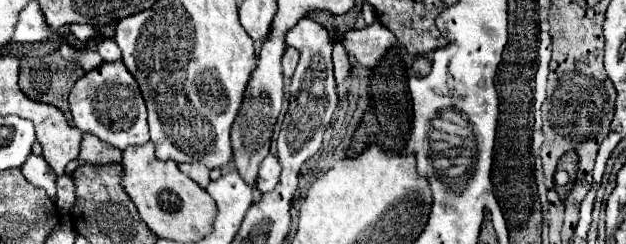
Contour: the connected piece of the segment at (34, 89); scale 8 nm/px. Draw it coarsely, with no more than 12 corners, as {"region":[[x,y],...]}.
{"region":[[54,51],[22,57],[18,85],[32,101],[68,113],[84,73]]}

